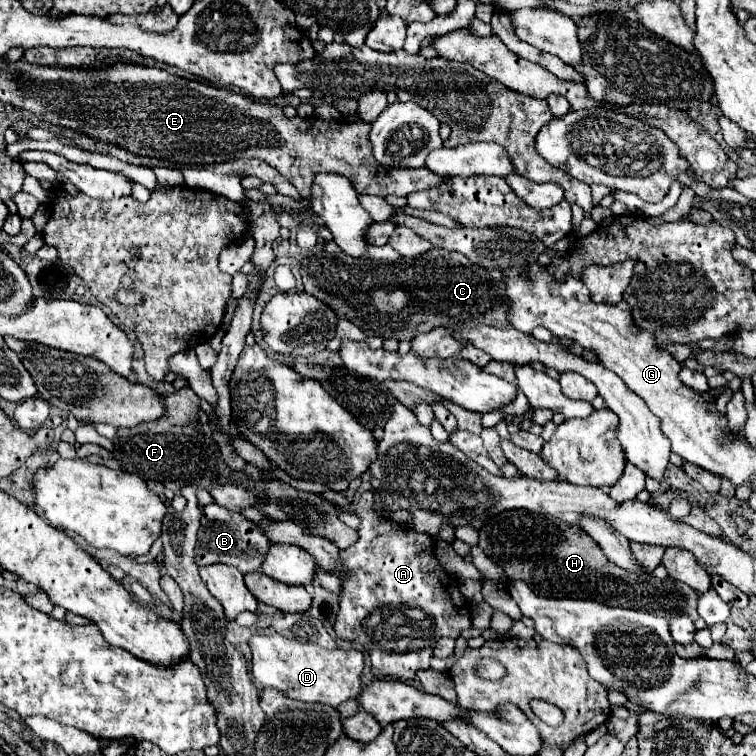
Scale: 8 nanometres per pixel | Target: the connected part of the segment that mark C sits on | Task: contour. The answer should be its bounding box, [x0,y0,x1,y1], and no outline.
[301,248,511,340]

